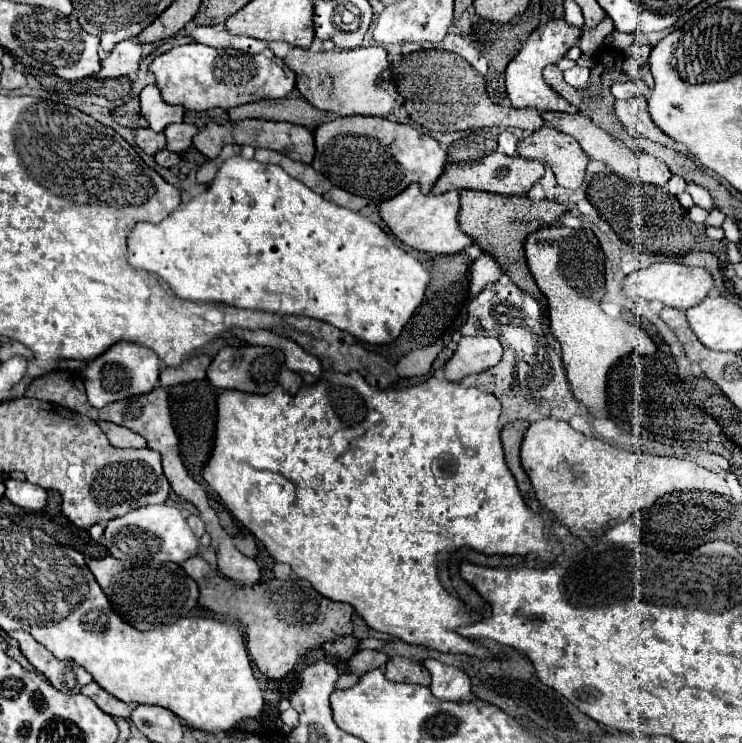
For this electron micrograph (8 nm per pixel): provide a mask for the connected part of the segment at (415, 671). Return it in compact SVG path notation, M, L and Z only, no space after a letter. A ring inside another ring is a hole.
M390 658L386 664L384 676L392 682L408 682L408 684L420 684L430 686L430 672L412 660L406 658Z

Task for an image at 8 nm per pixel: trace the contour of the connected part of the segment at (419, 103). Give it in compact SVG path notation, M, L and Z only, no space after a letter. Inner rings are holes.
M418 50L392 62L392 74L398 94L404 98L404 108L408 116L436 132L458 132L470 128L520 128L534 132L544 126L540 112L504 108L494 104L486 94L484 76L480 76L462 56L446 50Z

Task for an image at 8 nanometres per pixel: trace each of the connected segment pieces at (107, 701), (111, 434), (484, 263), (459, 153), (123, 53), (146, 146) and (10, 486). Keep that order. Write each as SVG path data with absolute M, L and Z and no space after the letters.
M96 682L86 684L86 686L82 688L82 694L90 696L90 698L98 704L98 708L102 708L106 714L110 714L110 716L118 716L118 718L126 718L126 720L130 718L132 710L138 706L138 704L126 704L126 702L114 698L112 694L104 692Z
M96 422L96 424L108 436L110 444L116 446L116 448L144 448L146 446L146 440L142 436L130 432L124 426L118 426L118 424L112 424L112 422Z
M480 254L472 264L470 264L470 298L482 292L486 284L496 282L502 276L502 268L490 254Z
M470 132L464 138L452 142L446 150L446 160L450 162L466 162L466 160L480 160L482 156L496 150L496 136L490 132Z
M124 40L116 44L116 48L102 60L102 70L98 72L98 78L116 78L138 72L140 58L142 58L140 44L136 40Z
M142 128L142 130L136 130L134 132L134 140L136 140L136 144L138 144L138 148L140 150L144 150L146 154L150 154L150 156L154 156L156 152L160 152L160 150L164 150L164 134L160 132L160 134L156 134L156 132L152 132L150 128Z
M6 478L4 486L6 486L4 496L12 504L16 504L16 506L25 510L38 512L47 503L47 490L40 488L40 486L34 486L30 482L20 482L20 480L14 480L14 478Z

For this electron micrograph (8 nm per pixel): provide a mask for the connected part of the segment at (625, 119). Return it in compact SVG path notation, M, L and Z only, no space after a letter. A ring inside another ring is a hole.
M642 94L628 98L628 100L616 100L614 112L616 112L618 120L626 126L630 136L642 136L642 138L648 138L662 146L674 144L666 134L658 132L656 124L650 120L650 114L646 108L646 98Z

